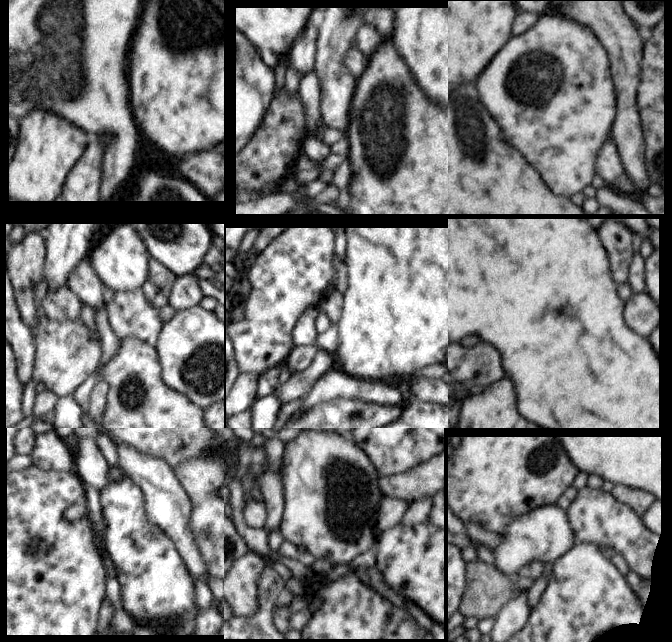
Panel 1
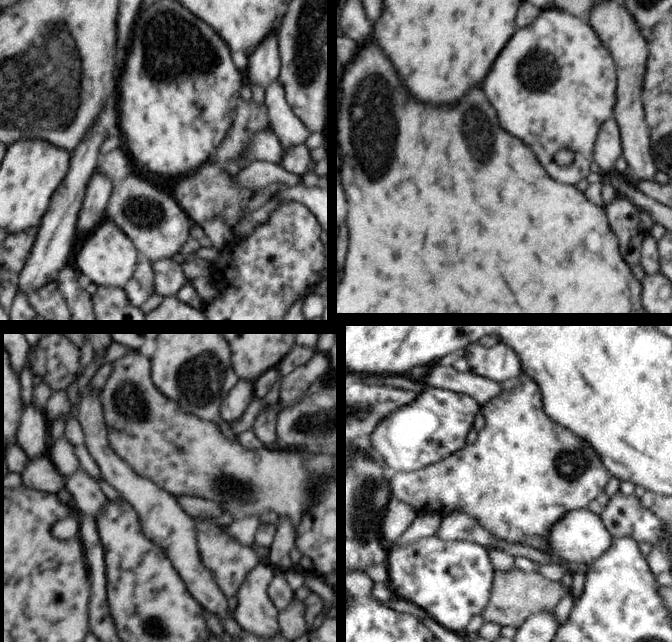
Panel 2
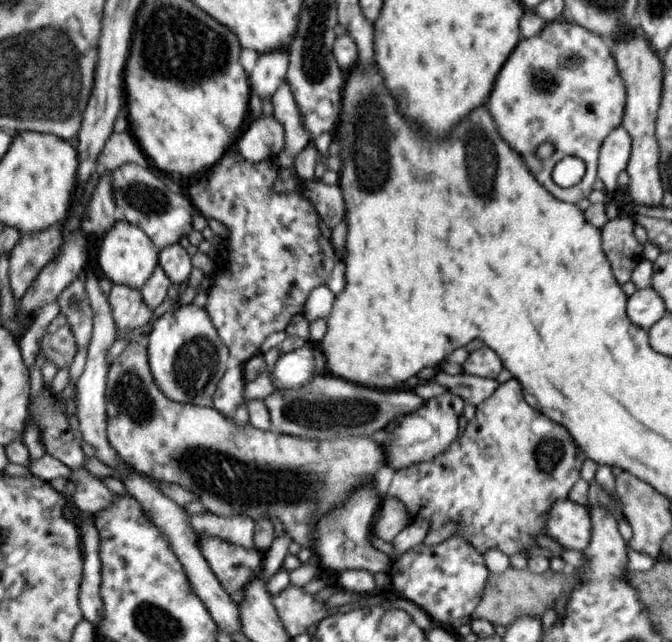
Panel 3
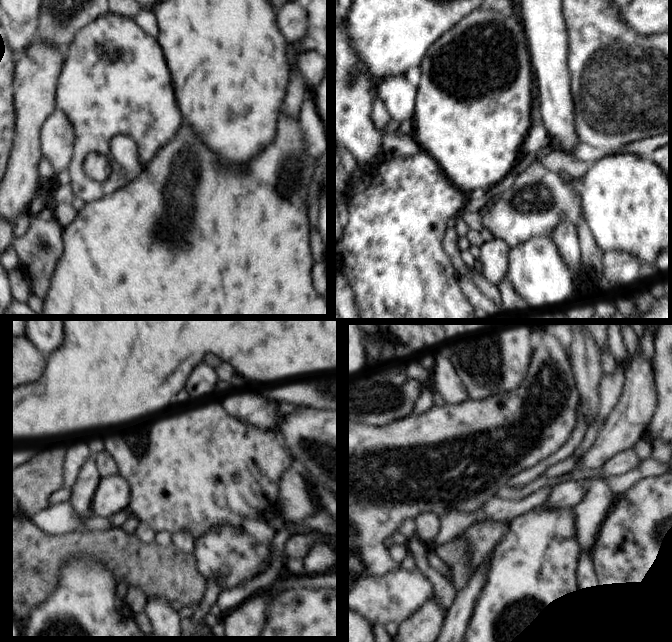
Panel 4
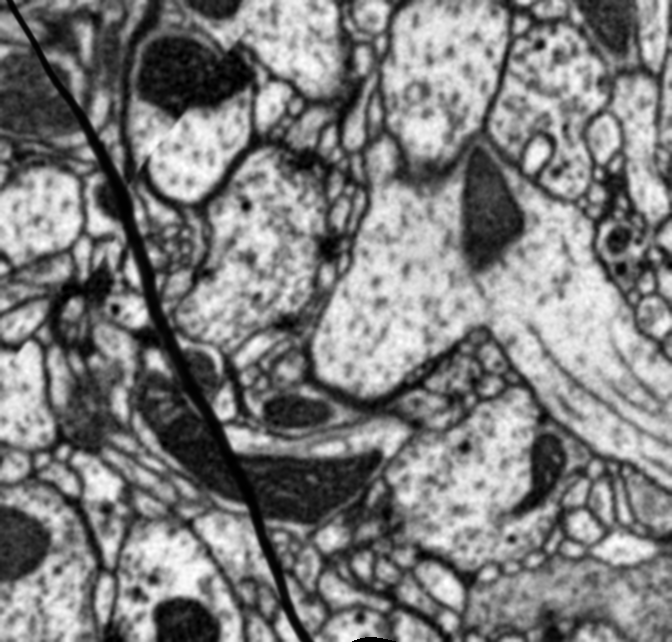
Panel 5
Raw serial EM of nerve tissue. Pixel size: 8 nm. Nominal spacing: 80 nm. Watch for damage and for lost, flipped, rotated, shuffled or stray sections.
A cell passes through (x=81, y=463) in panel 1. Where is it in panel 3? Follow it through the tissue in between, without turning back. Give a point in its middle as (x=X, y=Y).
(x=92, y=497)

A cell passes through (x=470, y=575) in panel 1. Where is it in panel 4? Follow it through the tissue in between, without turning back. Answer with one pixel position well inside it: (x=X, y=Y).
(x=27, y=564)

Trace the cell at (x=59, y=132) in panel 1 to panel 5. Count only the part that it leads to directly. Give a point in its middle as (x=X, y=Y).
(x=40, y=215)

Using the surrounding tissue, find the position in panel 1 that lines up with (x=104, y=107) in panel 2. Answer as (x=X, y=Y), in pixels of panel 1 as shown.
(x=116, y=90)

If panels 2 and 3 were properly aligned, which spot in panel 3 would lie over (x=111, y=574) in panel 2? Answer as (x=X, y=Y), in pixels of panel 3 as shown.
(x=109, y=558)

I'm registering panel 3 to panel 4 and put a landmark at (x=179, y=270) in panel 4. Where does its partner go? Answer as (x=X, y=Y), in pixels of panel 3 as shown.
(x=483, y=263)

